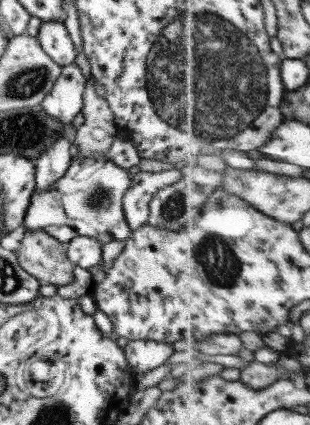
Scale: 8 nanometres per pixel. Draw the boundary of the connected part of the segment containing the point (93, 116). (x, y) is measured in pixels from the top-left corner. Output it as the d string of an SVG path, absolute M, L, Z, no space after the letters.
M87 75L81 113L83 122L76 127L72 143L75 145L76 157L91 158L92 155L104 155L117 133L115 118L104 97L93 90L95 82Z

